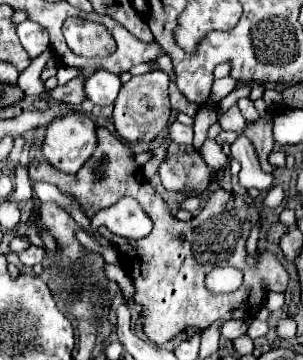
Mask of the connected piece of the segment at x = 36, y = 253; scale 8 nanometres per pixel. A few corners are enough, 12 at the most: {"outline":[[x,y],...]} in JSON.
{"outline":[[30,246],[17,254],[26,266],[33,267],[44,259],[41,247]]}

